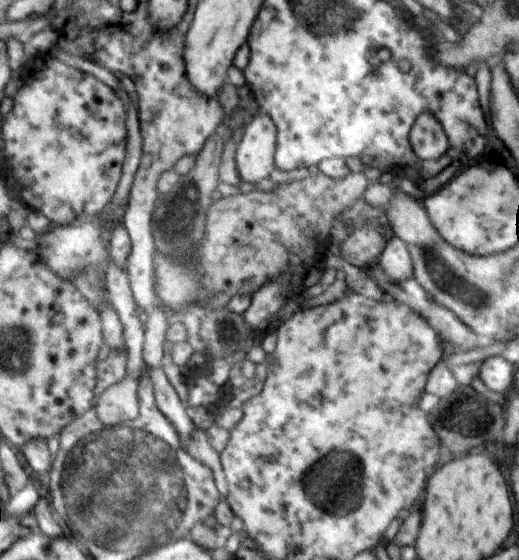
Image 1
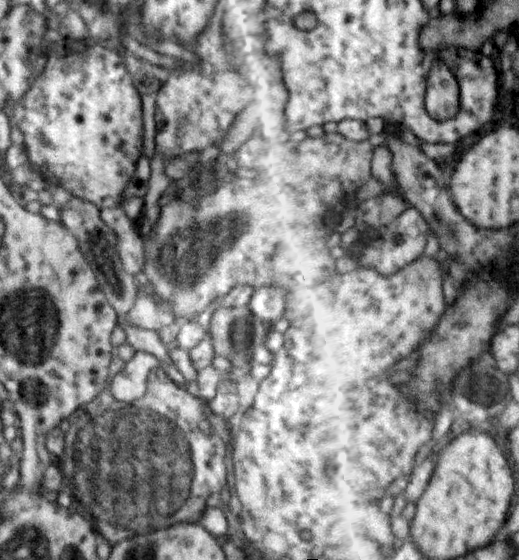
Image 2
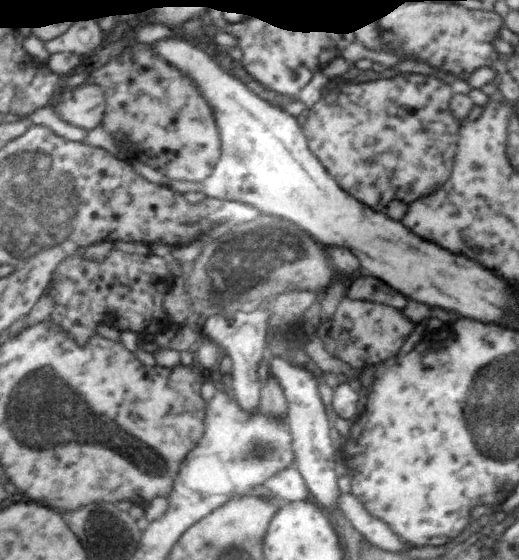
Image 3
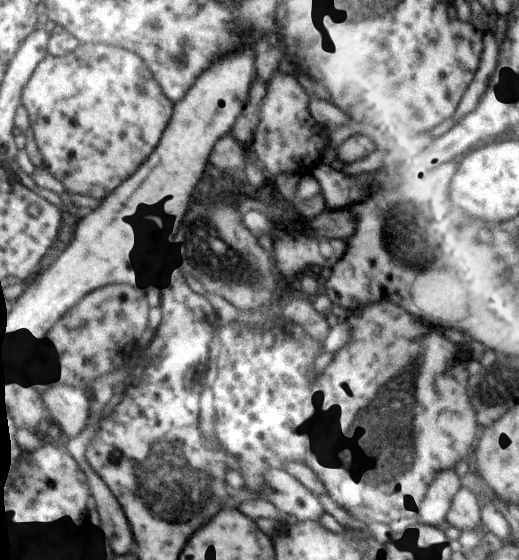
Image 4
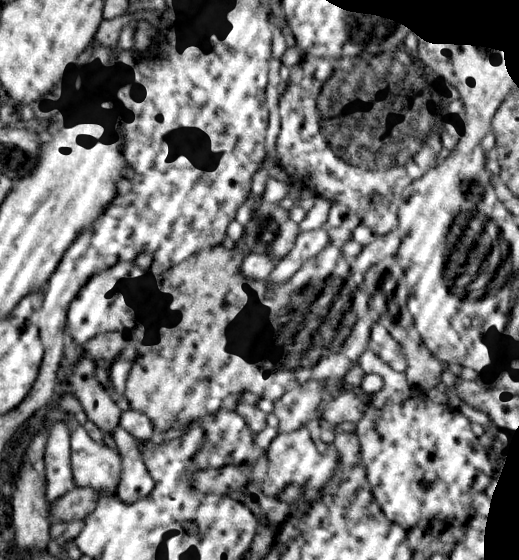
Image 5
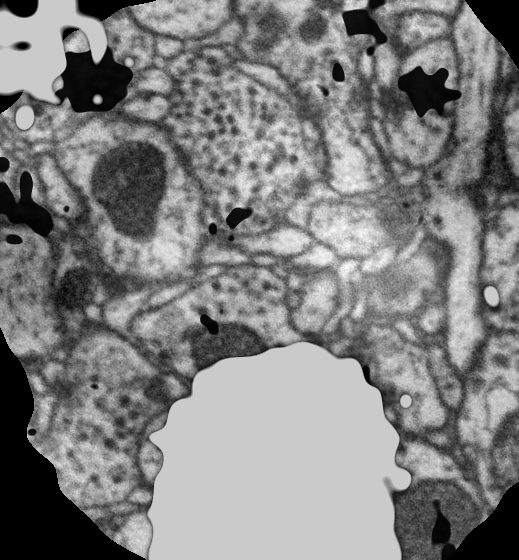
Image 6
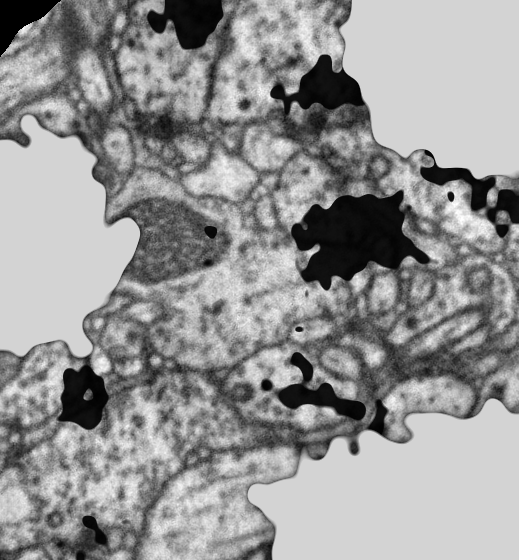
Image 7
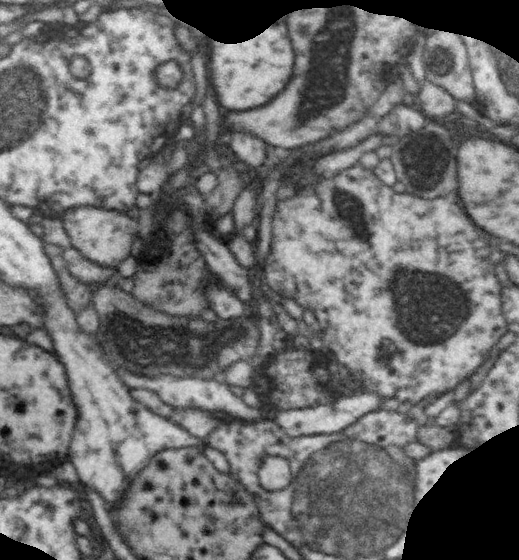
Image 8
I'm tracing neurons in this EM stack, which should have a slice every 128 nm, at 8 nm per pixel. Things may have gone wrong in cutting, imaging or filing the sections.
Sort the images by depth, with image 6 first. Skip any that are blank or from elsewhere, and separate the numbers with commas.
6, 4, 3, 8, 1, 2, 5, 7

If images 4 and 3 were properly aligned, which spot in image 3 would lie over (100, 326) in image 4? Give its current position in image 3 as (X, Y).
(179, 134)

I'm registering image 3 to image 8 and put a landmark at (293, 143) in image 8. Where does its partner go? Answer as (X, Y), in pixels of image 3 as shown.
(233, 501)

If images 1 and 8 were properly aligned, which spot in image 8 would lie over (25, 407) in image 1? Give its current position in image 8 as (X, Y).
(237, 552)

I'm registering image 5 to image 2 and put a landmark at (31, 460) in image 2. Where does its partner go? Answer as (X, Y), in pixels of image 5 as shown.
(481, 125)

